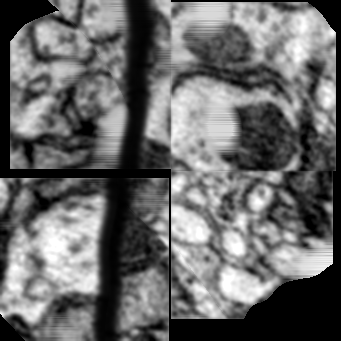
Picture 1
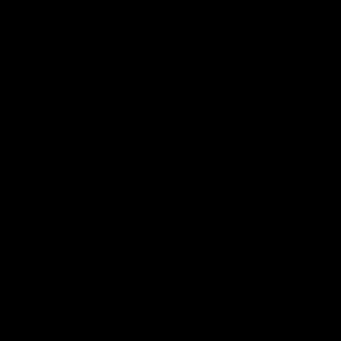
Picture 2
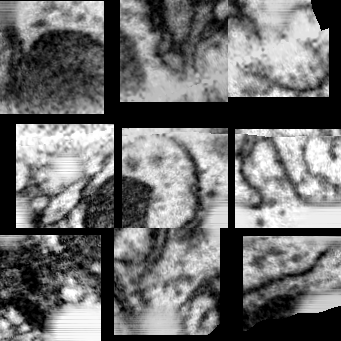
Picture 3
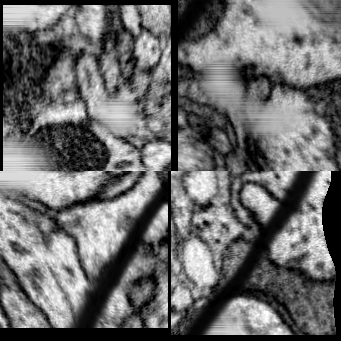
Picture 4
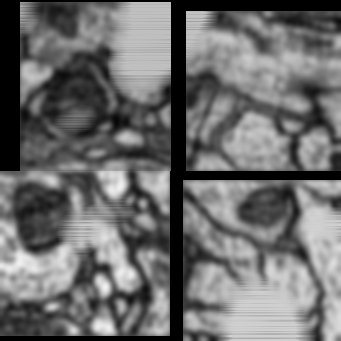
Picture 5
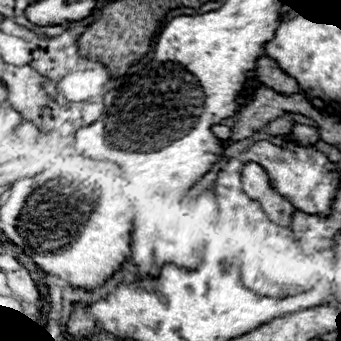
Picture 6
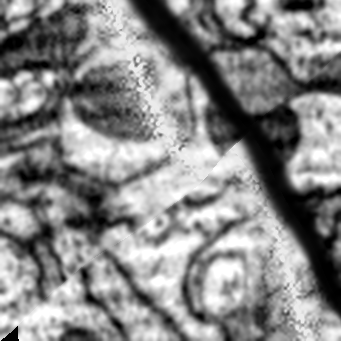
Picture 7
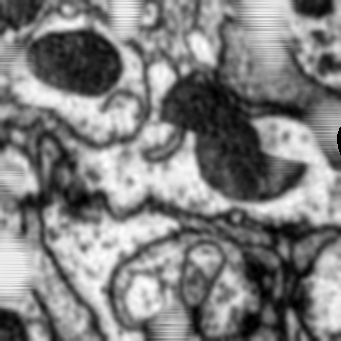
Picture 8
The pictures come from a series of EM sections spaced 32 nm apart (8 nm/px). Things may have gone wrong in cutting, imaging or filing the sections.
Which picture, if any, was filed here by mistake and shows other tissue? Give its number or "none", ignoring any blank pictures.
5

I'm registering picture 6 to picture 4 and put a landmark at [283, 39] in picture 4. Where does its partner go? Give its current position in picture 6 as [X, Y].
[228, 40]

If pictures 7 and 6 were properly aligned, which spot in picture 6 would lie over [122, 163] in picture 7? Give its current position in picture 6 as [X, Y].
[107, 239]

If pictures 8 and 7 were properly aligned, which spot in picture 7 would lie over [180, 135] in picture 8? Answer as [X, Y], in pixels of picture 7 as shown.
[190, 128]

